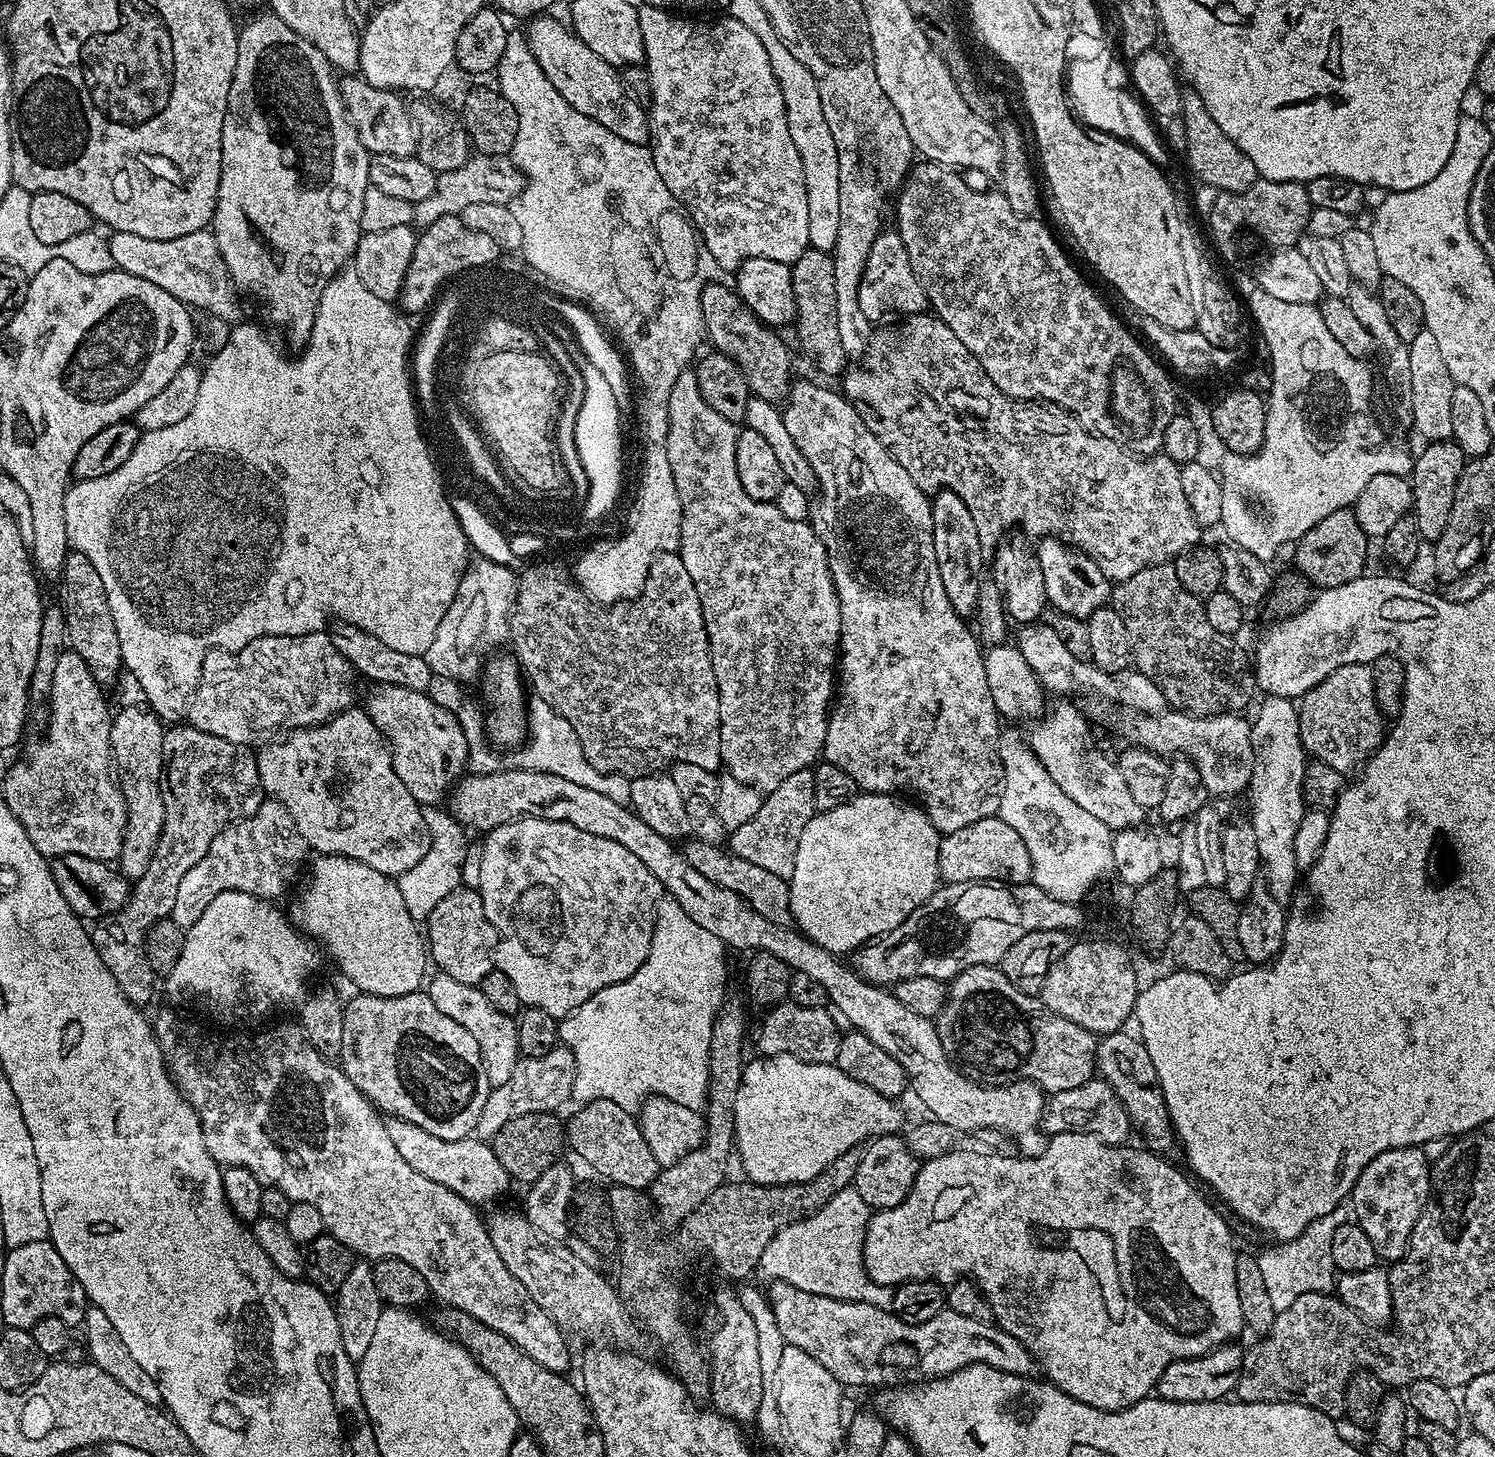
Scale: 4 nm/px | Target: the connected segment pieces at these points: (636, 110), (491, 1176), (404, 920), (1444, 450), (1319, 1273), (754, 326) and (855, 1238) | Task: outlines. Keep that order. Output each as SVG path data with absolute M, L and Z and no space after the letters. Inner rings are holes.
M541 14L529 19L527 24L526 39L538 66L542 66L542 74L552 80L552 85L562 94L562 98L566 98L570 106L579 113L594 118L626 142L647 145L651 141L647 109L626 91L623 77L615 65L595 54L590 46L578 39L565 21L564 25L562 21L555 20L552 14Z
M388 1118L384 1120L384 1125L386 1134L390 1134L390 1142L394 1142L398 1154L402 1154L403 1160L411 1168L418 1170L418 1174L425 1178L446 1186L448 1190L454 1190L454 1194L458 1194L467 1204L488 1204L491 1200L498 1199L510 1185L508 1171L502 1166L502 1162L498 1162L491 1143L475 1135L443 1140L434 1138L434 1134L422 1130L422 1126L414 1126L414 1122Z
M317 855L304 890L290 911L290 919L306 936L328 950L343 974L361 993L372 996L398 997L419 991L428 967L427 943L410 916L395 879L374 870L364 861L340 855Z
M1433 440L1423 445L1424 449L1415 453L1410 473L1412 485L1411 515L1416 517L1421 541L1434 542L1446 530L1450 519L1450 509L1454 506L1454 490L1462 474L1466 457L1455 440Z
M1341 1206L1330 1210L1322 1218L1310 1222L1306 1230L1296 1240L1286 1240L1277 1243L1276 1248L1268 1248L1264 1253L1256 1256L1258 1267L1262 1272L1263 1285L1266 1286L1267 1296L1276 1313L1286 1310L1302 1294L1311 1292L1331 1293L1334 1288L1334 1277L1337 1275L1334 1258L1330 1258L1330 1242L1334 1239L1334 1230L1338 1226L1349 1223L1350 1212Z
M713 282L702 290L700 305L707 339L712 339L711 347L726 354L742 370L752 396L760 396L773 402L787 397L788 389L793 383L792 356L784 345L781 333L761 322L742 302L735 287Z
M843 1188L822 1210L779 1231L762 1252L757 1271L769 1281L784 1280L807 1293L889 1309L893 1289L873 1283L864 1266L865 1232L871 1217L872 1209L856 1188Z

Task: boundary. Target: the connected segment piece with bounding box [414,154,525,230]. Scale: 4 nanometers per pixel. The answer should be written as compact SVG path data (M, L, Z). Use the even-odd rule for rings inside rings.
M473 154L468 157L468 163L463 164L458 170L437 175L436 192L414 205L415 227L420 230L429 228L434 222L438 222L438 218L459 216L462 210L466 210L466 206L475 206L481 202L511 205L524 189L524 182L525 178L515 164Z

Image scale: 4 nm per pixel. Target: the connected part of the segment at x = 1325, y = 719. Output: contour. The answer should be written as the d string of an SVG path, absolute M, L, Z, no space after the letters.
M1341 663L1333 667L1332 673L1322 680L1317 680L1301 700L1298 700L1300 713L1300 741L1304 744L1305 753L1309 757L1317 756L1317 761L1331 768L1333 773L1348 772L1351 768L1359 769L1367 765L1376 749L1386 739L1386 717L1376 705L1376 687L1371 667L1366 664Z

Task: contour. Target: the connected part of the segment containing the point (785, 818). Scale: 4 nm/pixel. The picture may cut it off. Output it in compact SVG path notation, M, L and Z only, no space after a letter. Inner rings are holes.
M803 768L798 770L798 774L790 774L782 786L761 799L758 814L754 814L750 822L731 829L730 851L738 858L746 858L746 862L754 862L771 870L778 874L778 878L791 881L794 858L798 854L798 838L802 838L806 822L810 822L817 811L814 802L814 771L812 768Z

